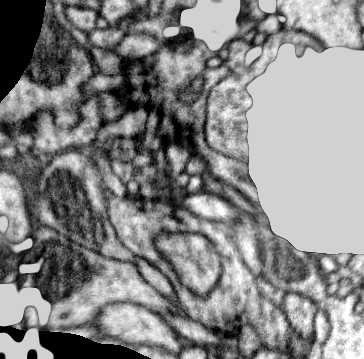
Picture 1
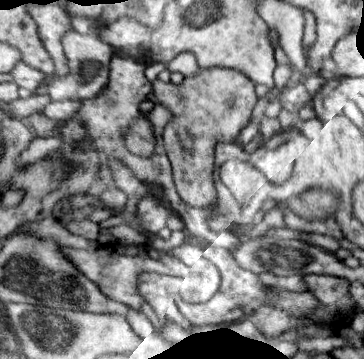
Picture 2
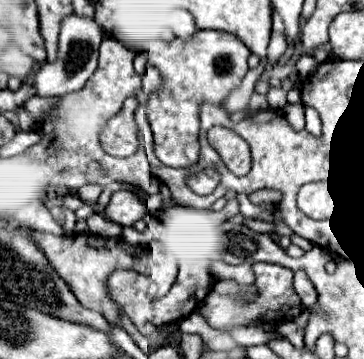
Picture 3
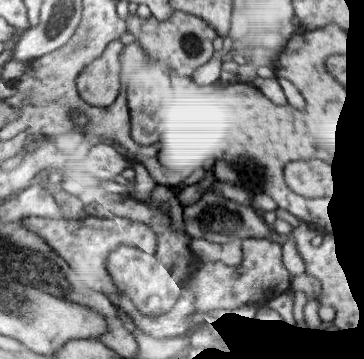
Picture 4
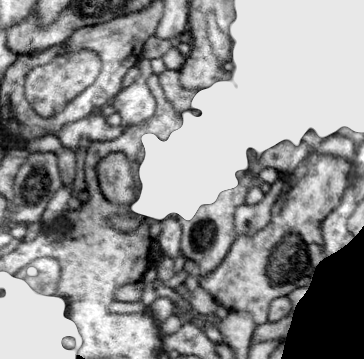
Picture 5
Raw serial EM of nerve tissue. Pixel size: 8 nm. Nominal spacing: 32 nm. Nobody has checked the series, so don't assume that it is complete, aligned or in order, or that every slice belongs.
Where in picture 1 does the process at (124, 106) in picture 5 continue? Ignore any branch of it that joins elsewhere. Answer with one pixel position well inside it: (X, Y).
(180, 157)

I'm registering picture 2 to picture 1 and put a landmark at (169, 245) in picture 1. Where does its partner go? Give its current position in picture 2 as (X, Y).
(155, 287)

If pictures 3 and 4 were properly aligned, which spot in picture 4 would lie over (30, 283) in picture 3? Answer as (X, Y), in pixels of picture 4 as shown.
(37, 266)

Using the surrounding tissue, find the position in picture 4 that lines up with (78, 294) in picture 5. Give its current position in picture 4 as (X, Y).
(305, 135)

